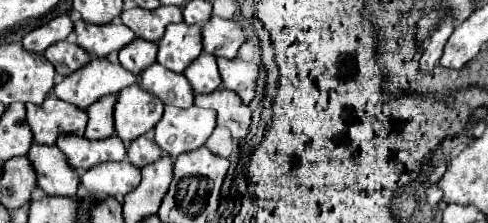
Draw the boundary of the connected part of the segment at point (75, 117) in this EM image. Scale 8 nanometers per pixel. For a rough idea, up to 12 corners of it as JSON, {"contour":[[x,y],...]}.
{"contour":[[49,95],[27,103],[35,143],[55,145],[63,133],[83,135],[87,113]]}

